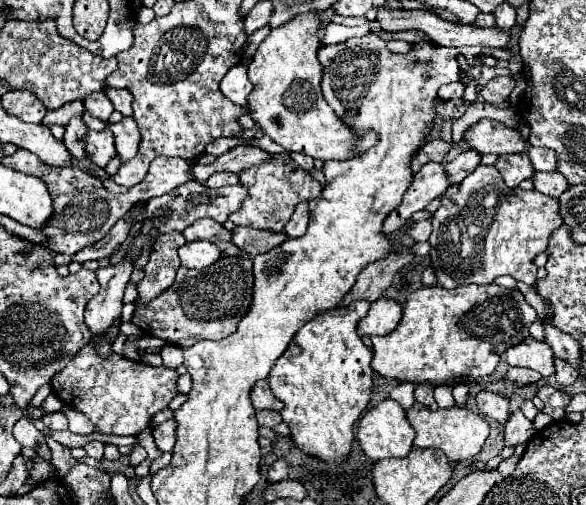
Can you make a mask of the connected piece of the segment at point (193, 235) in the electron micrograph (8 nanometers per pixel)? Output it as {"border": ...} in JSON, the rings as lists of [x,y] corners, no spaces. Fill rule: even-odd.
{"border":[[[205,217],[205,219],[197,219],[191,227],[187,227],[187,229],[183,231],[183,235],[185,235],[187,241],[201,241],[201,239],[205,239],[205,241],[217,245],[219,251],[221,251],[223,255],[227,255],[227,257],[245,255],[245,253],[241,253],[241,251],[233,245],[233,241],[229,241],[231,231],[225,229],[221,223],[217,223],[217,221],[213,221],[213,219],[207,219],[207,217]]]}

